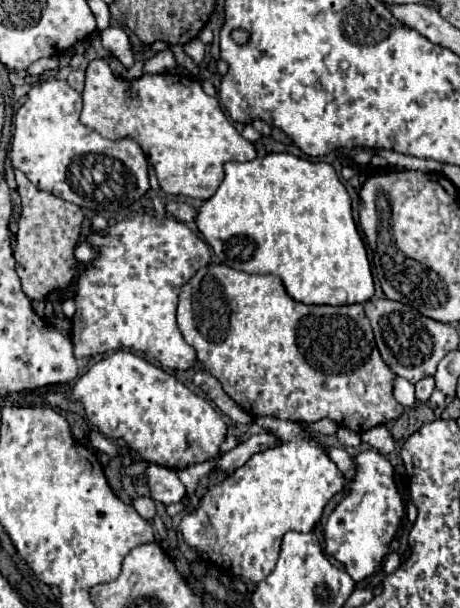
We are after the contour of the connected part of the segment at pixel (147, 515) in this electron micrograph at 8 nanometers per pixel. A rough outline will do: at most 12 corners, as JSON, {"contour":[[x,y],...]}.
{"contour":[[153,498],[133,500],[133,508],[151,520],[157,512]]}

